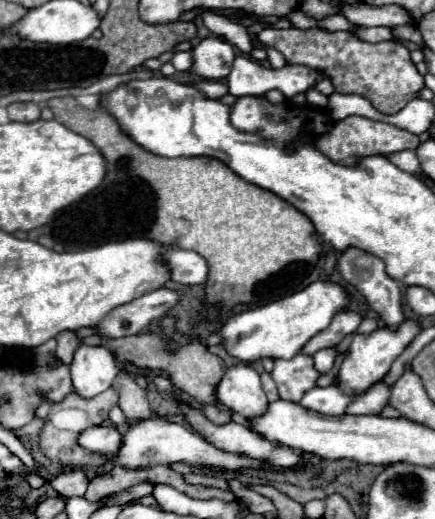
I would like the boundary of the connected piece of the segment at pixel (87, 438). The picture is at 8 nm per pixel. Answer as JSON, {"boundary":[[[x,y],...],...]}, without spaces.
{"boundary":[[[96,426],[90,430],[84,430],[78,438],[80,446],[88,452],[98,452],[104,456],[116,454],[122,446],[122,434],[114,426]]]}

